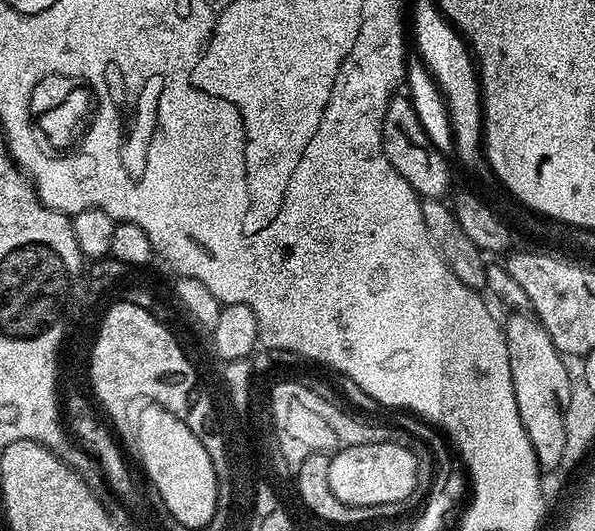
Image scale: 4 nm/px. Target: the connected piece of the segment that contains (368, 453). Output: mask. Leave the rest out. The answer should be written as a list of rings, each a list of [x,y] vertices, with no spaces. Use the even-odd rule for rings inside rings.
[[[365,443],[333,452],[328,465],[328,485],[332,485],[332,493],[353,507],[406,503],[416,489],[419,459],[409,446],[401,447],[400,443]]]

